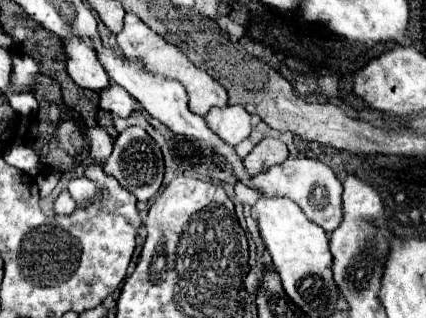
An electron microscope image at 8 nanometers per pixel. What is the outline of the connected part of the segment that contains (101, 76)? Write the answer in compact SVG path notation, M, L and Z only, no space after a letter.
M67 39L63 43L63 51L67 55L67 73L79 87L99 91L109 85L109 75L97 61L95 49L89 47L83 39Z

